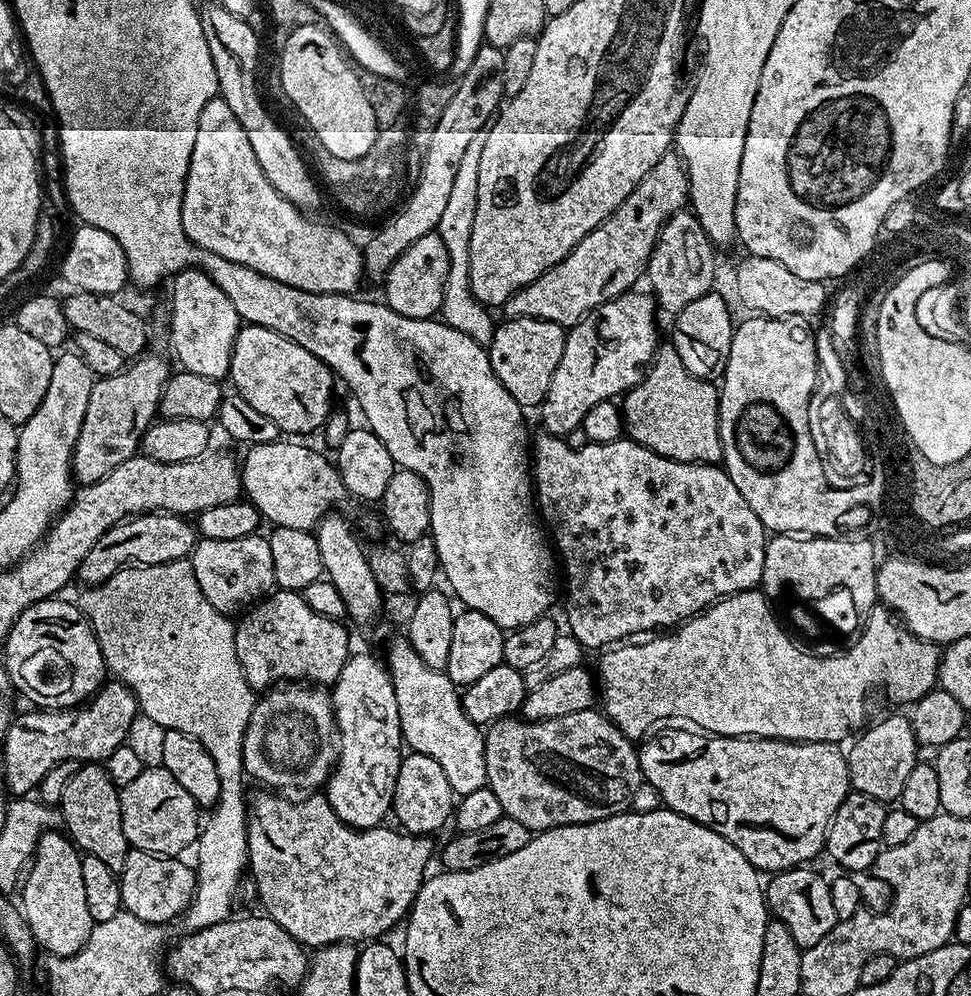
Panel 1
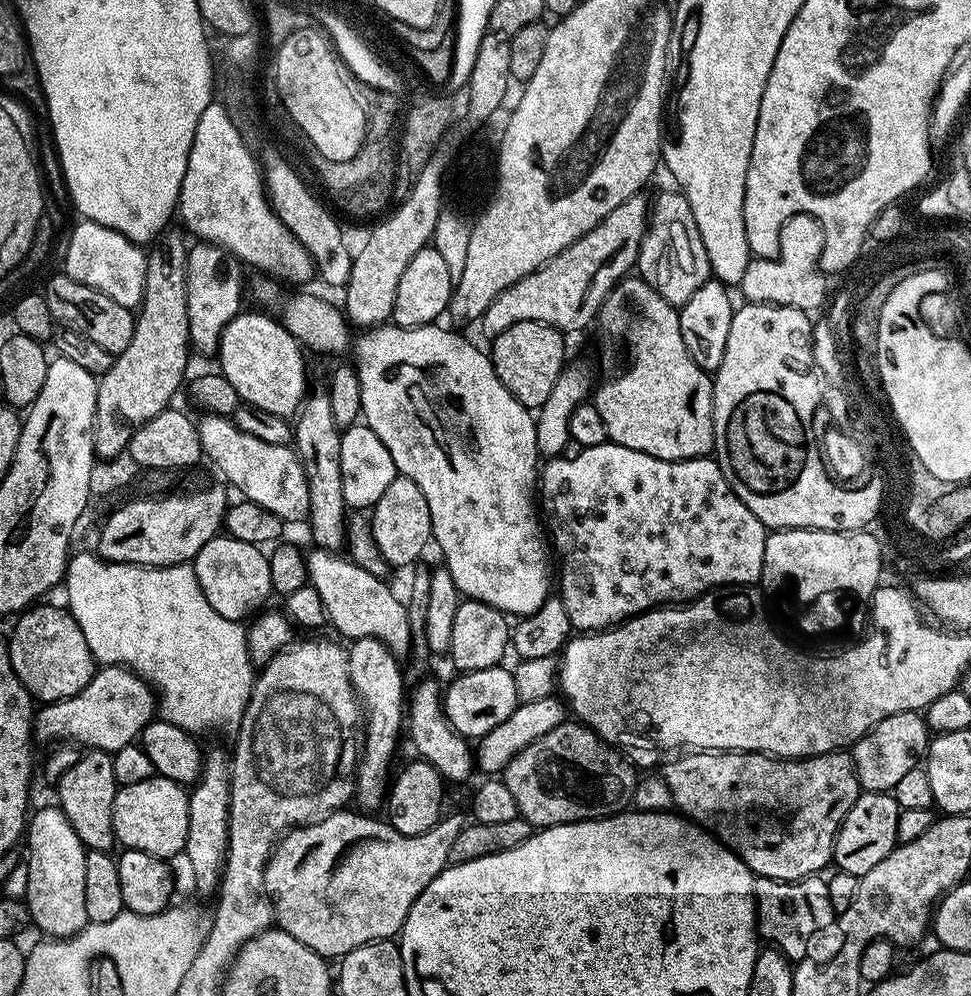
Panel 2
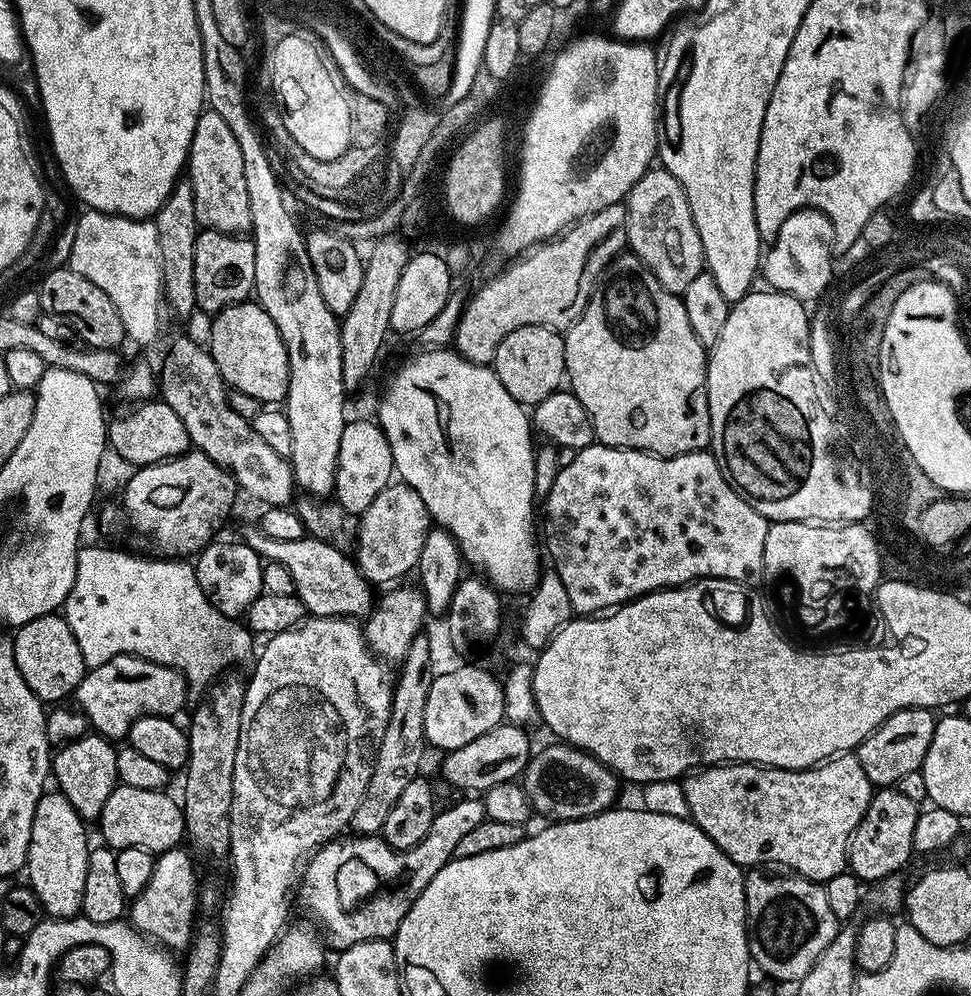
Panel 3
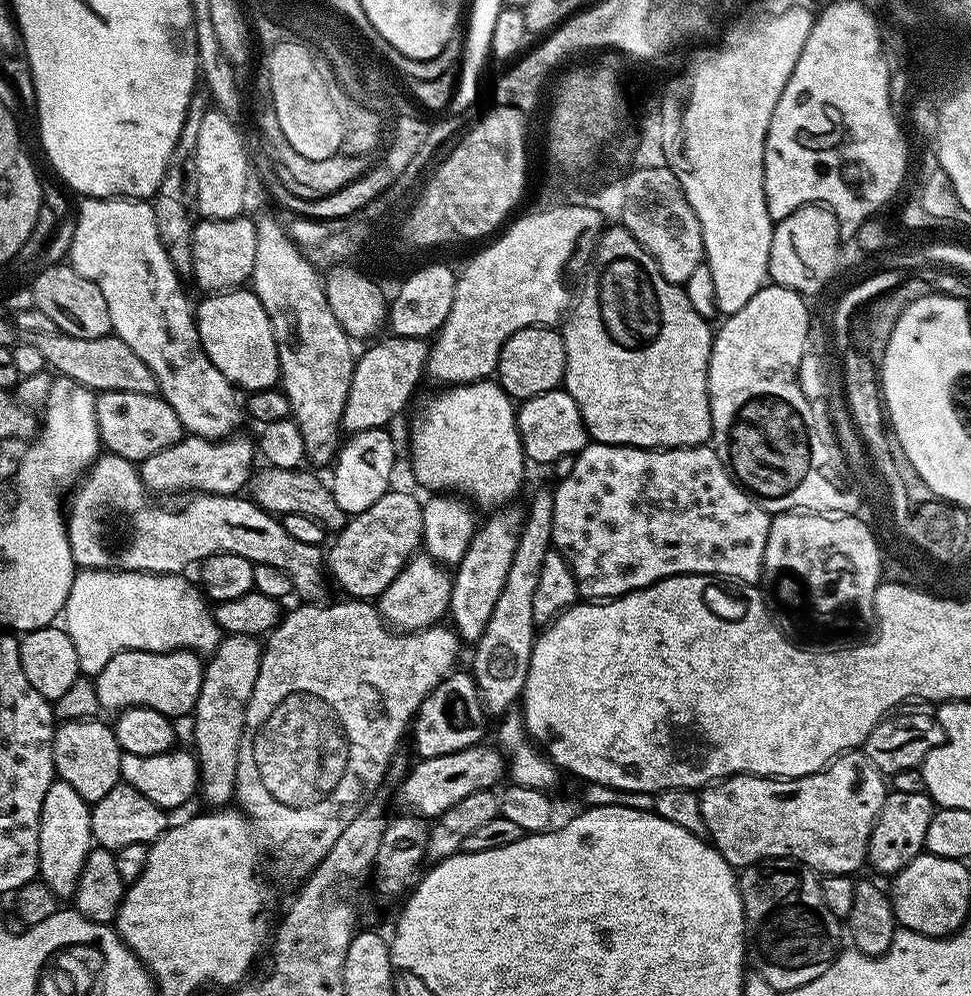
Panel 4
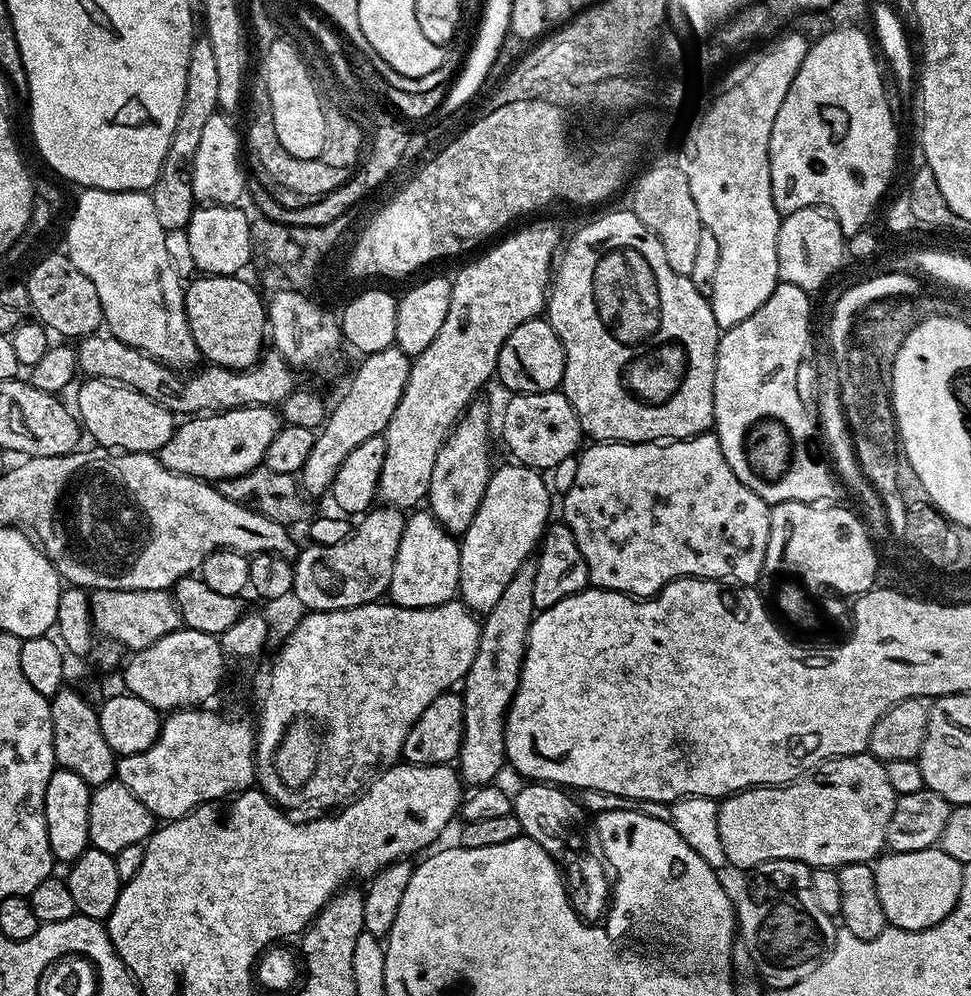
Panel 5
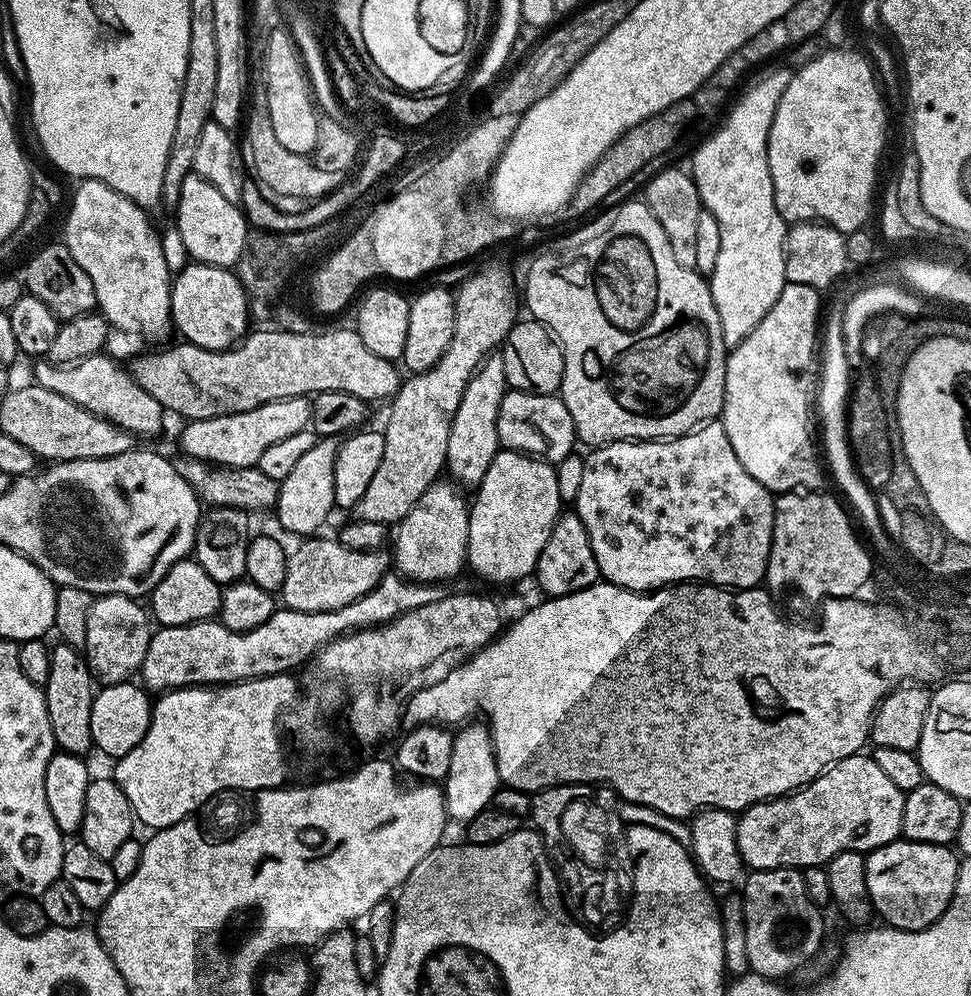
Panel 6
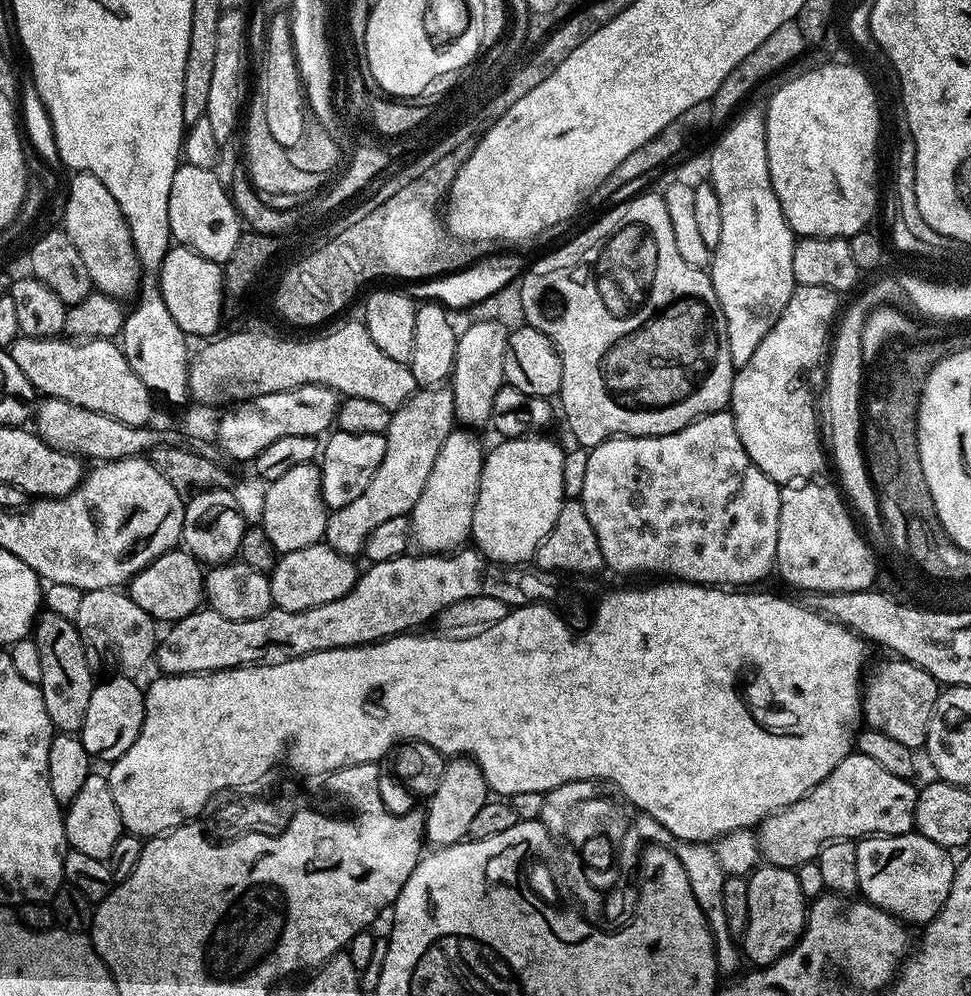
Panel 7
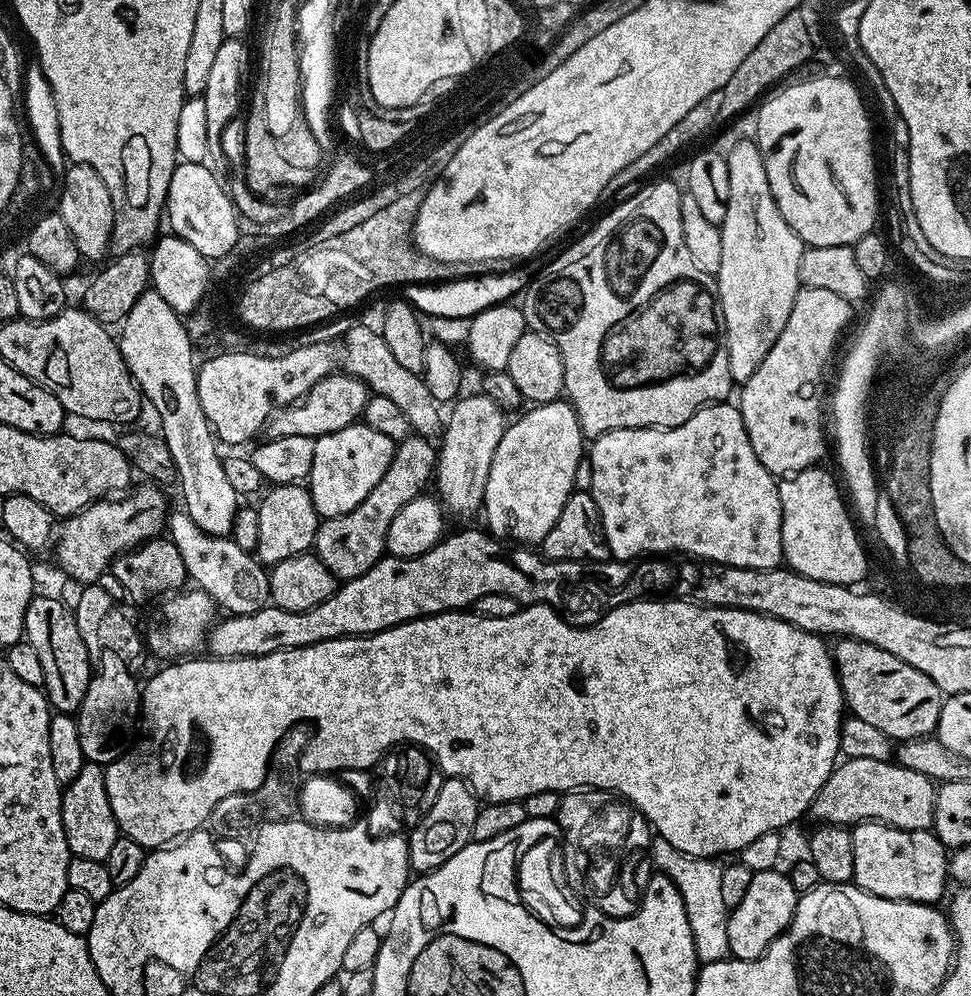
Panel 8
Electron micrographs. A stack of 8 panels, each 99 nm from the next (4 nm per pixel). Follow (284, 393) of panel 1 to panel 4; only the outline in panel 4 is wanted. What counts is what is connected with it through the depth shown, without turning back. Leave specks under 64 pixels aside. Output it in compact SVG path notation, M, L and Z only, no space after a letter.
M214 292L203 299L200 305L195 305L194 315L200 341L210 362L214 362L224 377L245 393L277 387L280 383L278 346L270 318L255 292Z

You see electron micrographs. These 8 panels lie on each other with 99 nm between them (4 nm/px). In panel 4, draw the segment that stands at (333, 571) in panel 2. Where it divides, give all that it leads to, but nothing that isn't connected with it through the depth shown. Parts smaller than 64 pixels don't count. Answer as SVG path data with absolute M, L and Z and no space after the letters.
M104 454L84 473L71 493L72 505L66 508L68 541L74 562L80 568L101 568L115 572L157 572L163 576L183 573L192 563L209 560L212 556L234 554L246 558L252 565L265 564L278 566L290 574L295 595L308 602L321 599L326 580L326 556L319 544L298 542L286 530L286 526L265 508L259 508L251 498L243 495L215 496L209 492L192 494L185 504L171 508L168 504L159 504L157 497L148 491L142 482L139 467L133 461Z

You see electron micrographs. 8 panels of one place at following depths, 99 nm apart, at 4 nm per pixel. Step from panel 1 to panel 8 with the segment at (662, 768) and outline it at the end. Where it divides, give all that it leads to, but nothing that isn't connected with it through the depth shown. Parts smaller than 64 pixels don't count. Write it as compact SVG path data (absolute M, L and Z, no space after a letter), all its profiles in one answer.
M854 758L837 763L818 790L810 816L820 824L855 826L865 822L887 824L911 832L931 829L937 785L918 770L902 767L892 760Z

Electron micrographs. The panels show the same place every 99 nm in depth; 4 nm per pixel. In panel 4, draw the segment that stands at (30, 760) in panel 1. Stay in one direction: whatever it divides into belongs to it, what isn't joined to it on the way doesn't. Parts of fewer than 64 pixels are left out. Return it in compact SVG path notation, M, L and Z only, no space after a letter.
M129 648L127 652L114 654L114 658L110 658L110 662L106 662L106 666L102 666L102 670L94 678L98 690L98 702L105 713L112 712L111 714L119 714L125 708L158 710L158 714L169 718L184 716L187 712L188 715L195 713L198 694L202 690L204 681L204 666L205 661L201 653L190 652L186 648L179 648L173 652L143 652Z

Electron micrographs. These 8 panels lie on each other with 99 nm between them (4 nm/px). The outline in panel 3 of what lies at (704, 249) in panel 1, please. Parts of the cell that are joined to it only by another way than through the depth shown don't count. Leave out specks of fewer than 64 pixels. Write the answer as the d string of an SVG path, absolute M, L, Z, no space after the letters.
M653 166L628 191L626 207L627 247L631 255L645 264L666 290L682 294L706 268L702 238L698 238L698 226L694 226L686 190L682 190L674 174L662 166Z

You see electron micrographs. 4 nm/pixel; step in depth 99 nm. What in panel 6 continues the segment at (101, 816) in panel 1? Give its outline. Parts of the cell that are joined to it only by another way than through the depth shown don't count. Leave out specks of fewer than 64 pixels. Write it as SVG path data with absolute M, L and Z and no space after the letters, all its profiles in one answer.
M63 642L57 645L52 648L50 678L42 686L46 698L46 714L50 718L50 730L54 734L54 742L59 751L87 757L88 751L93 751L94 748L90 734L94 677L88 669L85 654L81 649L72 648Z

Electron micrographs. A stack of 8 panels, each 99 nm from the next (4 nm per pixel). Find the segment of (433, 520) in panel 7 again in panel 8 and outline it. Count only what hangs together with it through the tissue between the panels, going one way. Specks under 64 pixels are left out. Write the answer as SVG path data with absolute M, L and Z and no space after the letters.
M483 394L461 395L451 408L452 413L449 416L447 413L442 428L441 444L438 444L434 492L449 517L472 516L475 512L477 515L484 507L486 478L490 478L490 462L494 462L494 450L498 450L498 442L502 442L506 413L489 396Z

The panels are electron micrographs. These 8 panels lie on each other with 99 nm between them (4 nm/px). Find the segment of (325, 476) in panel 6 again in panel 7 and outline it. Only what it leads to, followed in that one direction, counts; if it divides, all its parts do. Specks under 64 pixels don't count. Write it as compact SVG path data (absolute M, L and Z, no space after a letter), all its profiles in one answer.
M315 463L293 466L282 478L271 481L264 492L264 509L259 523L266 530L270 542L274 542L277 553L306 550L324 539L330 509L325 506L320 485L320 470Z

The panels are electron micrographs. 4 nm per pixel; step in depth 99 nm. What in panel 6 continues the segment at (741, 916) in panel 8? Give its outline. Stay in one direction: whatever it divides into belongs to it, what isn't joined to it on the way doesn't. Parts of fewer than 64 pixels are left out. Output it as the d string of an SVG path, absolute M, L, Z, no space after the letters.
M798 868L752 870L743 884L749 969L765 978L781 978L798 971L824 940L824 920L820 917L823 915L806 894L803 871Z

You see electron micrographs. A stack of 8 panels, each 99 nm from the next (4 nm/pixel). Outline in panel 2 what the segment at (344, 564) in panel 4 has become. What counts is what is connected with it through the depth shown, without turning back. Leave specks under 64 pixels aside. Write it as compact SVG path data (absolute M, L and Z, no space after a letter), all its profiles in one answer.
M397 475L394 482L386 489L386 494L370 510L370 519L374 542L380 551L381 558L393 569L404 568L412 564L424 552L427 544L433 543L430 506L426 506L426 494L410 478Z

